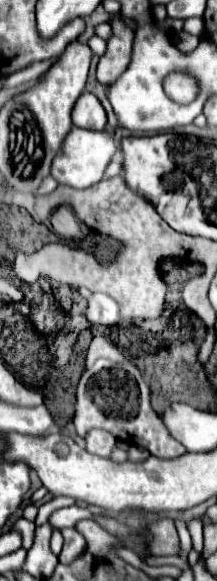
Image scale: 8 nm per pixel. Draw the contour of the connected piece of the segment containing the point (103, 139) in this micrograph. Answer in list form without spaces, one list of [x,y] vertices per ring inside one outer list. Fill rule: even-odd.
[[[73,126],[71,132],[65,138],[65,144],[61,148],[61,152],[55,156],[53,166],[51,166],[51,176],[59,182],[59,184],[67,184],[69,188],[89,188],[101,180],[109,180],[115,176],[123,176],[123,155],[119,142],[115,140],[114,133],[108,130],[93,131],[83,130]],[[109,166],[113,166],[113,176],[107,176]]]

